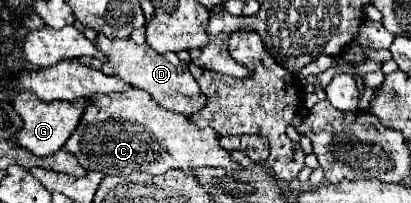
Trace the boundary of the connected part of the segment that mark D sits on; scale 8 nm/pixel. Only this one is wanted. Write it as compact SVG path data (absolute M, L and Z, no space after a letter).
M97 34L95 46L107 56L107 62L103 62L99 66L99 70L111 70L107 74L121 78L123 82L129 82L129 86L133 86L133 88L141 88L141 90L149 92L153 96L153 100L157 104L161 104L165 110L191 116L193 112L197 112L205 106L205 98L203 98L193 74L189 72L187 62L179 60L175 52L157 54L147 44L137 46L133 40L127 40L127 38L109 40L109 38L105 38L105 34Z

